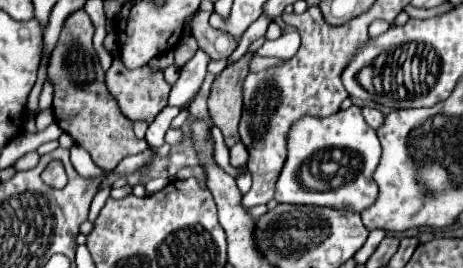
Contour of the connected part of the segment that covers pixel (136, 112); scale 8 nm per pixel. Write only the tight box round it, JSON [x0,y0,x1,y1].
[106,59,170,123]

